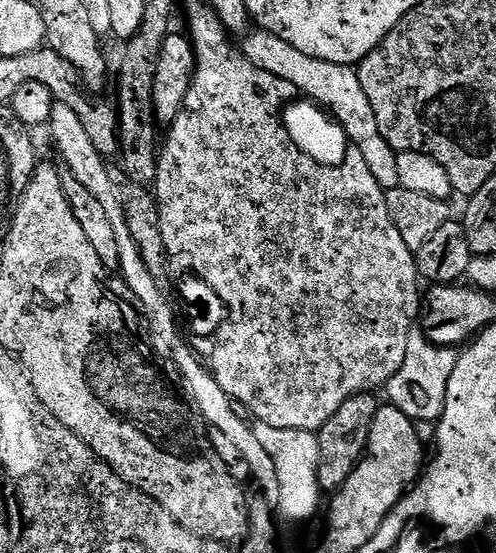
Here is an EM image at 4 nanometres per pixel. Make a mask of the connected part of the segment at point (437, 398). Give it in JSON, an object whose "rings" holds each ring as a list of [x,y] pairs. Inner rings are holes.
{"rings":[[[421,330],[411,331],[404,365],[400,365],[400,369],[391,376],[388,384],[389,402],[400,407],[409,419],[419,424],[433,424],[441,419],[448,397],[448,381],[452,381],[452,369],[456,369],[458,357],[459,352],[455,348],[441,347],[434,343],[433,339],[426,338]]]}

